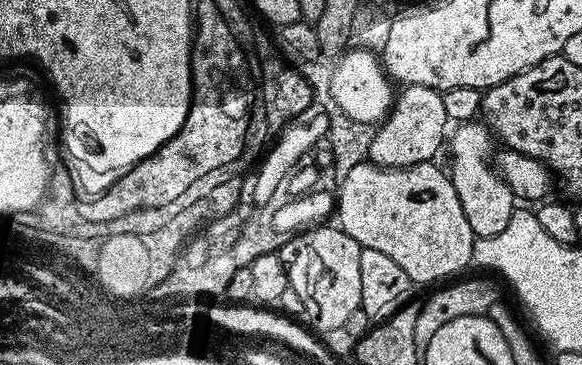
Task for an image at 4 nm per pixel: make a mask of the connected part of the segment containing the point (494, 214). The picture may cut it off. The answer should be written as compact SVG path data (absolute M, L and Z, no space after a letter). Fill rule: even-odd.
M482 121L457 124L449 132L448 151L449 147L454 164L448 167L448 174L454 183L456 197L460 197L464 217L468 217L468 225L472 225L472 233L479 239L496 237L496 233L508 229L508 221L512 221L512 213L516 210L516 200L502 176L491 164L490 167L486 164L490 150L492 155L496 147L490 128Z

